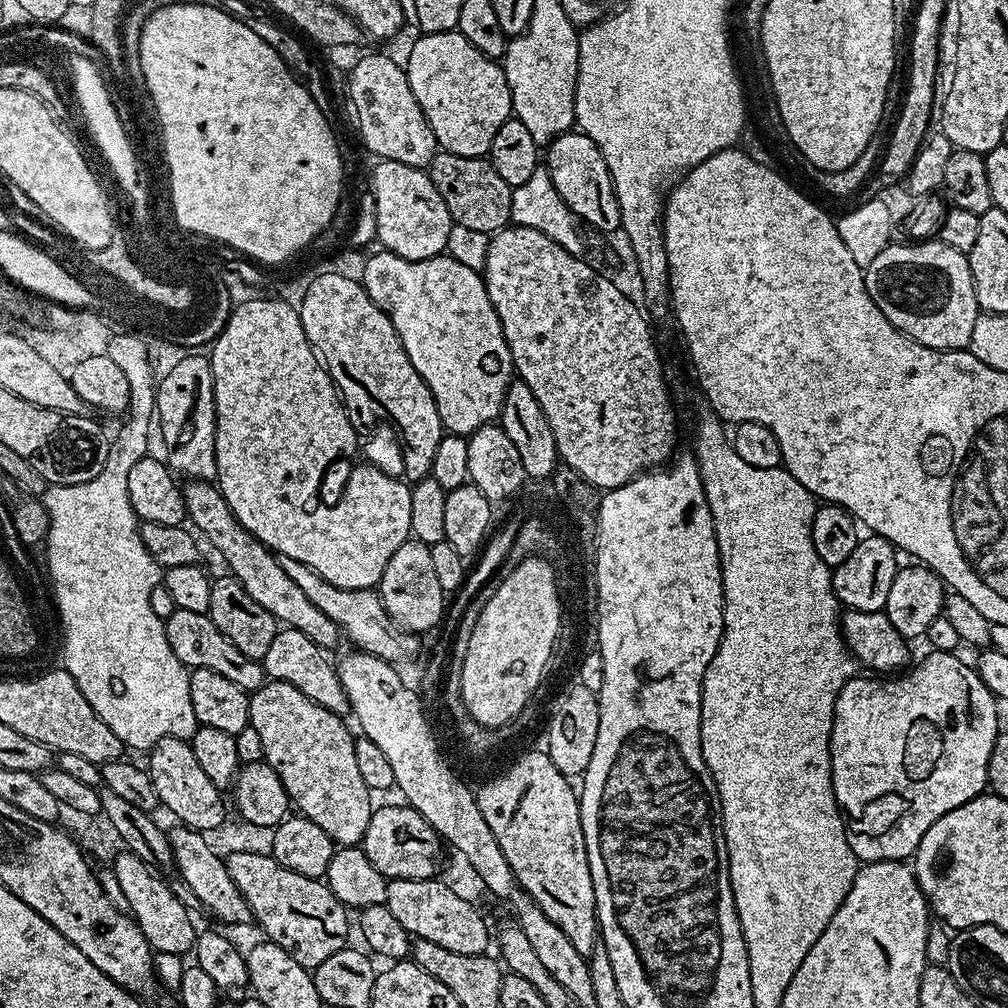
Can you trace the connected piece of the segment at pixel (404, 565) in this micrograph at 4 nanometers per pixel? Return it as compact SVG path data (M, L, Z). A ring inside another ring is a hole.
M415 538L402 542L402 546L394 550L390 562L386 562L386 570L382 570L378 595L388 617L405 632L425 634L430 631L444 616L446 594L438 583L429 545Z

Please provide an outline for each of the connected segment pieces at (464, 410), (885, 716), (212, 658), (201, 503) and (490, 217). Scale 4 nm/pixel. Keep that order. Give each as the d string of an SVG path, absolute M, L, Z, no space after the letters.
M376 250L376 253L373 254L372 252L368 256L362 283L365 290L370 294L370 298L388 315L394 330L398 330L398 338L402 338L402 346L406 350L410 362L414 362L414 370L418 370L418 374L424 379L426 386L430 386L430 394L434 394L434 402L438 406L438 418L444 423L445 429L451 435L469 437L484 424L493 423L502 410L506 390L514 379L514 369L508 343L502 334L502 322L498 322L498 314L490 302L490 294L486 294L483 275L469 266L464 266L462 262L456 261L454 257L447 254L441 254L429 260L407 260L387 250Z
M956 652L927 653L929 656L917 666L913 672L905 671L901 680L896 678L873 678L871 675L857 674L842 686L834 706L832 733L830 734L830 762L832 763L832 789L836 795L836 805L846 821L844 833L850 842L850 850L854 850L857 861L874 860L907 861L915 857L918 842L922 842L922 834L942 818L942 814L950 814L962 802L970 802L970 798L981 795L988 788L988 767L990 766L990 750L994 750L994 738L1001 731L1002 724L996 721L998 701L982 682L979 672L971 663L963 664Z
M176 607L174 614L170 614L170 618L164 621L164 629L166 642L170 642L170 650L174 650L174 658L178 658L178 662L182 662L185 668L215 670L222 674L222 678L230 678L230 682L249 694L257 692L266 682L263 663L254 658L246 658L246 654L242 654L242 650L238 650L238 646L234 646L234 642L230 642L230 638L226 638L218 626L214 626L207 612Z
M189 479L182 491L188 511L187 519L190 524L192 520L193 524L191 527L197 533L204 532L205 538L216 547L217 554L228 563L227 571L238 582L242 582L246 594L250 594L258 606L270 610L272 617L281 625L302 630L302 634L306 634L306 638L310 638L320 648L332 650L342 640L340 627L326 614L322 614L322 610L318 610L318 606L314 606L314 602L310 602L310 598L306 598L299 586L284 573L282 566L278 566L277 553L267 548L253 532L242 526L242 522L236 520L236 515L215 483Z
M440 150L426 171L434 182L434 190L442 194L442 202L446 202L446 210L450 210L453 225L461 224L467 229L487 234L495 234L501 228L509 227L513 188L502 182L502 177L498 175L498 170L494 170L491 160Z

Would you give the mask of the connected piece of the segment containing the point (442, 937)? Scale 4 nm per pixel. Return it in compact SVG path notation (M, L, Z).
M440 878L388 880L386 898L390 914L394 914L415 939L434 942L446 950L454 950L454 954L482 956L489 951L488 924L480 917L479 910Z

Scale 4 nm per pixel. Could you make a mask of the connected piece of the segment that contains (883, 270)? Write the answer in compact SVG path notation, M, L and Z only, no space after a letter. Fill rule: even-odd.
M936 238L908 243L912 244L889 243L864 269L870 298L898 331L922 342L922 346L941 348L943 352L967 349L978 315L967 255Z

